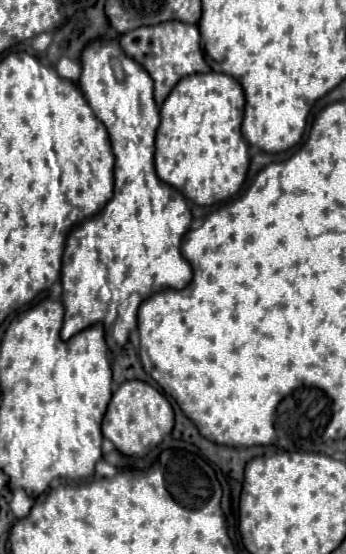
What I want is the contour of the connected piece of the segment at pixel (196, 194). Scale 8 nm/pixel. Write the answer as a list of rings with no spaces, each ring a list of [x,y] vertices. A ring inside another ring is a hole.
[[[196,73],[184,77],[160,107],[154,165],[158,177],[198,205],[216,205],[234,197],[250,167],[248,143],[242,137],[244,93],[234,77]]]

